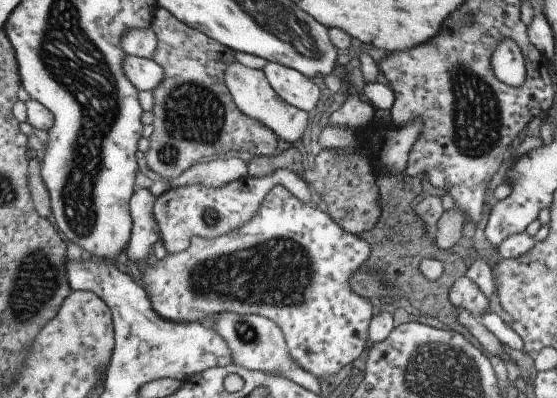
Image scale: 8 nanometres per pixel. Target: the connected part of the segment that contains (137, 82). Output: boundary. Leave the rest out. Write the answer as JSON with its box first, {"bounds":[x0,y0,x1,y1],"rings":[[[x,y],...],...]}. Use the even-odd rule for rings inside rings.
{"bounds":[123,55,165,91],"rings":[[[128,55],[123,62],[123,67],[126,76],[134,86],[138,87],[138,90],[153,91],[165,80],[165,70],[161,63],[157,63],[153,58],[145,59]]]}

